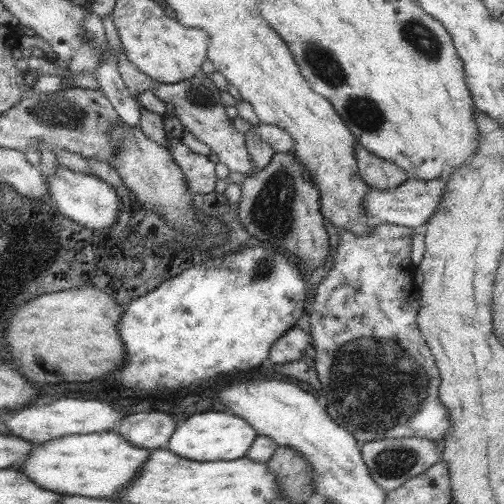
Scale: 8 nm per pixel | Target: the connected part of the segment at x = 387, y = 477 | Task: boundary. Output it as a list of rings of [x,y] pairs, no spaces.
[[[383,438],[363,442],[361,454],[364,455],[365,467],[371,472],[372,478],[388,492],[400,488],[405,481],[436,465],[443,454],[443,448],[443,442],[433,442],[429,438]]]

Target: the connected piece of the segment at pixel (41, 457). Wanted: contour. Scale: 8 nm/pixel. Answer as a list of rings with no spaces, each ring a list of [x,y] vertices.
[[[115,431],[73,434],[35,445],[33,453],[19,472],[39,486],[62,495],[81,495],[89,498],[117,500],[117,495],[140,473],[141,465],[149,460],[150,449],[133,446]]]

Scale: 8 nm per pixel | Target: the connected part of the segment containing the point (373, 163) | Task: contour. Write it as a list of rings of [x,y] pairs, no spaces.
[[[358,142],[353,146],[353,154],[359,167],[360,177],[368,188],[393,190],[403,184],[408,176],[393,162],[377,158]]]

